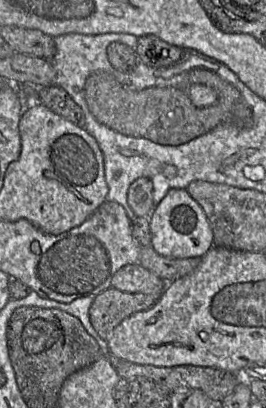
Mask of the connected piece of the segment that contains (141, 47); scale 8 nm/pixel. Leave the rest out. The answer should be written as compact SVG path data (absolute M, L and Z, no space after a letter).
M157 36L138 37L135 48L139 61L151 67L166 67L177 63L184 54L184 49L171 45Z

